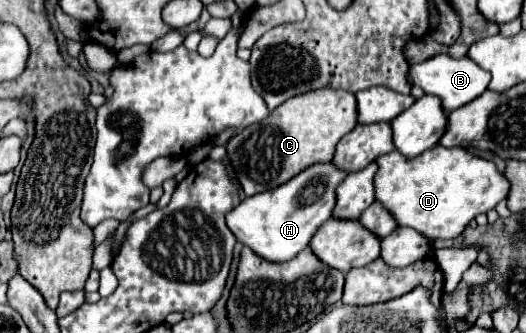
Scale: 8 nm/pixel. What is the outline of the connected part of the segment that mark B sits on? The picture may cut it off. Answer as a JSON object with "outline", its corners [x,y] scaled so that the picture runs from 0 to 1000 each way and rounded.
{"outline":[[[837,159],[837,165],[825,165],[825,171],[810,177],[806,189],[783,195],[779,237],[783,237],[783,249],[795,249],[810,279],[837,291],[844,333],[856,339],[856,333],[901,303],[905,291],[913,291],[928,267],[932,219],[920,213],[916,201],[909,201],[890,165],[882,165],[875,177],[863,177],[852,159]]]}

